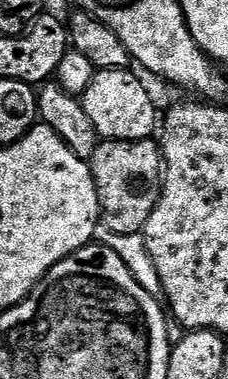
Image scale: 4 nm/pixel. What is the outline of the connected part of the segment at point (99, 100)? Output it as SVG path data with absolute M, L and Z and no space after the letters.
M100 69L95 72L88 91L80 98L92 127L96 127L99 138L107 141L149 141L160 125L160 113L154 110L154 101L136 74L125 69Z

